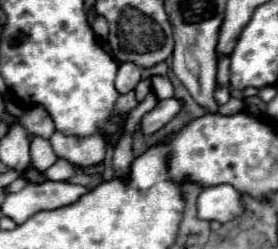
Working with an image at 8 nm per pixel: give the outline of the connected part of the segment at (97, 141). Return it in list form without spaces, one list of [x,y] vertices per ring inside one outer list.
[[[54,131],[50,137],[50,143],[58,157],[68,159],[70,163],[76,163],[78,167],[100,163],[106,151],[106,139],[102,133],[76,137],[76,135],[64,135],[60,131]]]

